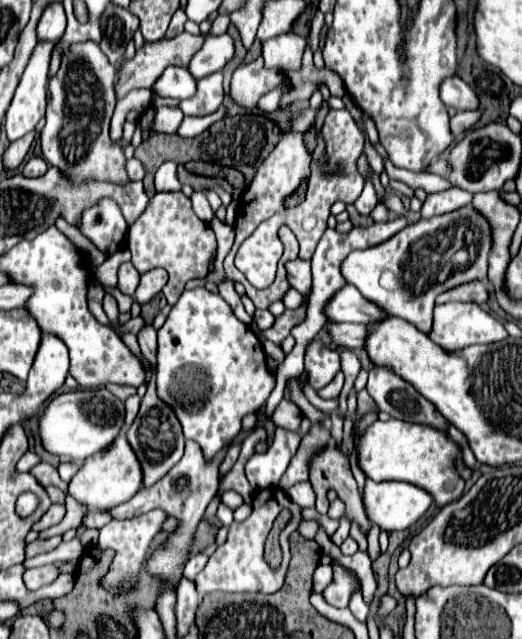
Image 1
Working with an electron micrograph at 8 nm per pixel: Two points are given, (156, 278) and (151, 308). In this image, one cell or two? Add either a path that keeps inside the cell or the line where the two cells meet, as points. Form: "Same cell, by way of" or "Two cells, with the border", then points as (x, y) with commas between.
Two cells, with the border (141, 305), (144, 305), (145, 303), (147, 303), (147, 301), (150, 301), (155, 295), (157, 295), (157, 293), (162, 292)

